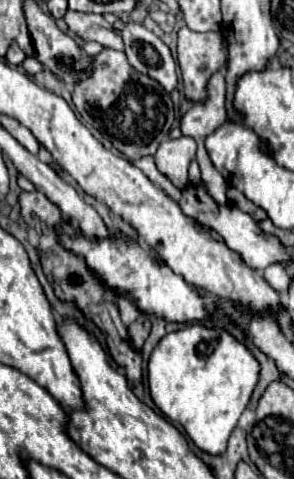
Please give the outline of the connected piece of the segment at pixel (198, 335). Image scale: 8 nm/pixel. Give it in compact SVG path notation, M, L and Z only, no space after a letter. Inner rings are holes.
M199 322L187 324L181 330L165 334L165 338L159 340L155 350L149 358L149 390L153 402L159 406L159 410L171 418L173 422L181 424L187 432L187 436L199 446L201 450L209 454L221 454L227 446L229 434L237 426L237 420L241 412L247 408L249 398L259 382L259 362L251 354L251 350L239 342L233 334L229 334L225 328L207 328Z

